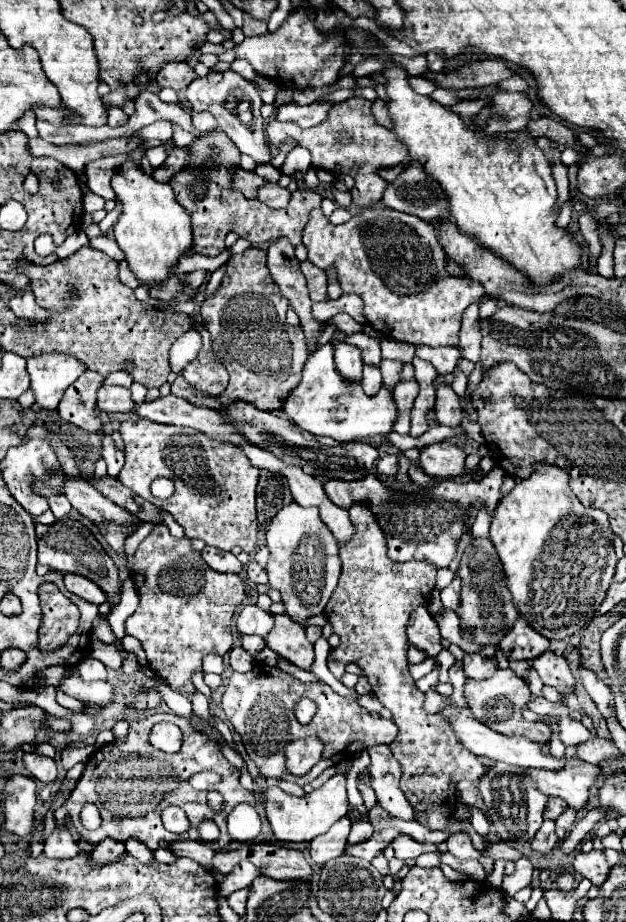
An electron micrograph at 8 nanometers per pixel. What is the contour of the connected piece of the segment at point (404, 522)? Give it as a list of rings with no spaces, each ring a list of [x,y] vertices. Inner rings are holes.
[[[493,467],[483,477],[473,477],[469,481],[461,481],[461,483],[443,481],[441,485],[431,487],[427,491],[427,487],[421,487],[421,485],[411,485],[407,489],[387,489],[373,473],[369,473],[367,477],[359,479],[359,481],[327,479],[327,481],[323,481],[323,489],[325,489],[327,497],[343,509],[349,509],[349,505],[353,501],[369,501],[369,505],[373,505],[373,511],[377,513],[377,517],[381,517],[381,527],[385,529],[385,535],[389,537],[389,557],[393,557],[393,561],[405,563],[411,559],[425,559],[425,561],[433,561],[433,565],[437,565],[437,567],[449,567],[451,559],[457,553],[457,543],[459,543],[461,535],[469,533],[469,529],[471,529],[469,513],[477,513],[479,509],[493,511],[497,507],[497,501],[501,499],[501,495],[499,495],[501,479],[503,479],[503,469]]]

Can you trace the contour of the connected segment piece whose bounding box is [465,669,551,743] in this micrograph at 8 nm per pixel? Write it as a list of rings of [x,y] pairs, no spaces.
[[[499,669],[493,677],[477,681],[477,679],[467,679],[465,683],[465,699],[469,709],[473,711],[475,719],[485,723],[489,729],[499,731],[501,735],[523,735],[535,743],[547,743],[551,739],[551,729],[549,725],[537,721],[525,721],[521,711],[529,703],[531,691],[523,679],[519,679],[511,669]]]

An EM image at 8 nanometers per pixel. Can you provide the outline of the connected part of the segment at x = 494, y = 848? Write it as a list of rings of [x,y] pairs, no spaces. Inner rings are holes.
[[[499,841],[499,843],[489,843],[489,845],[485,847],[485,851],[481,851],[481,853],[483,853],[483,857],[489,857],[489,859],[493,859],[493,861],[497,861],[497,859],[517,861],[517,859],[521,857],[517,849],[513,849],[511,845],[507,845],[507,843],[503,843],[503,841]]]

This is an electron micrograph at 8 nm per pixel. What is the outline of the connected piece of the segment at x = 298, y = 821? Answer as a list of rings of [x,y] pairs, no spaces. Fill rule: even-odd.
[[[337,773],[327,779],[319,789],[311,791],[305,797],[293,797],[279,787],[269,787],[263,793],[265,799],[265,813],[275,839],[281,843],[307,843],[313,837],[325,833],[339,817],[347,815],[347,789],[345,789],[345,775]]]

